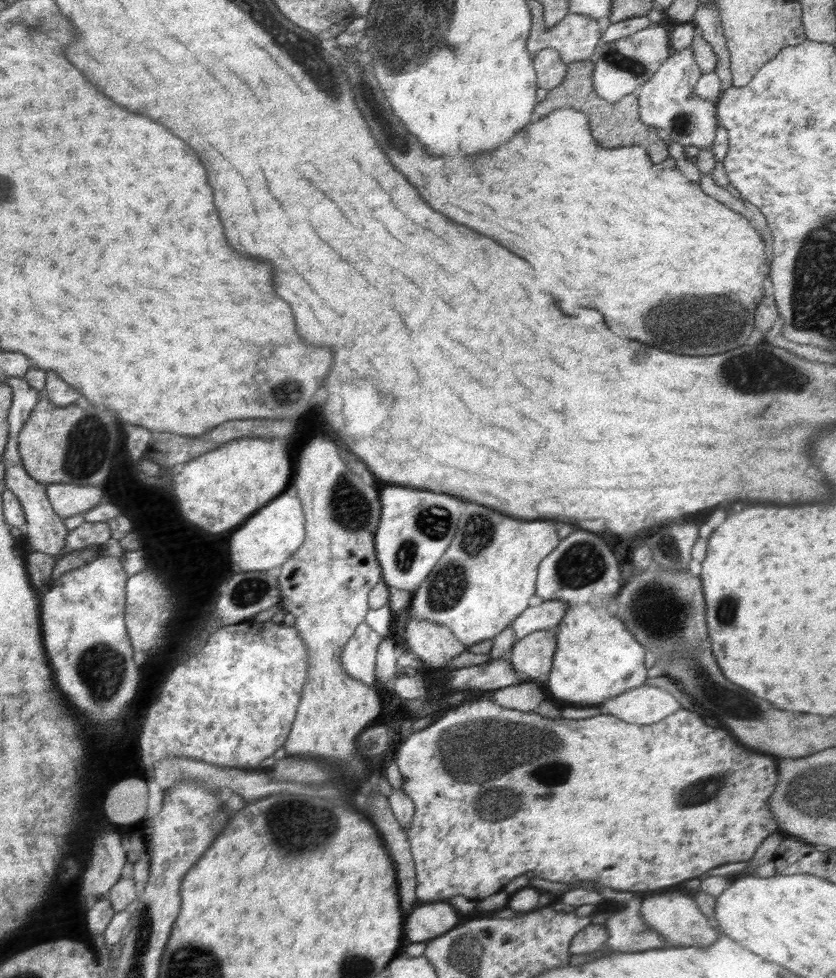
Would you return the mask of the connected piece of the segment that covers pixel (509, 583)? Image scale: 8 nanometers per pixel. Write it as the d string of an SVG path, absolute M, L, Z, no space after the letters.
M462 502L461 510L452 544L413 592L410 616L450 628L470 647L493 639L529 607L539 564L560 538L550 520L516 520L474 502Z

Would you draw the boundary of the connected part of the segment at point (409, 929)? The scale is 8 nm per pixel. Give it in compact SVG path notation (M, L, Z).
M450 902L419 903L405 916L404 931L410 942L428 942L461 924L462 915Z

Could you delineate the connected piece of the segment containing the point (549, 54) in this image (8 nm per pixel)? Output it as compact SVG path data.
M553 48L538 51L533 59L537 85L547 91L556 88L566 76L568 66L562 62L559 52Z

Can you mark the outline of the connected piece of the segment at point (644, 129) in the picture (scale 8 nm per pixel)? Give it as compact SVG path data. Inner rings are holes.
M636 93L626 95L616 102L603 99L604 106L594 108L594 112L582 112L589 120L589 127L594 142L606 148L623 147L626 145L643 146L648 153L652 163L659 164L670 156L670 149L667 147L665 136L656 130L655 127L644 124L639 117L639 102ZM598 112L604 112L604 116L598 116ZM610 112L610 116L606 116ZM598 124L606 124L606 128L598 128Z

